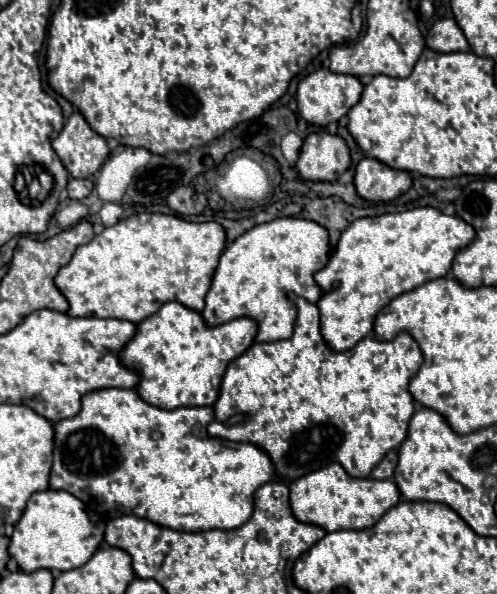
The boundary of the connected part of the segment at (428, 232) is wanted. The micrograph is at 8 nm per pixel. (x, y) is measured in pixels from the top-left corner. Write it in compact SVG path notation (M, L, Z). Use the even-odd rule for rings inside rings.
M431 206L355 220L355 224L351 224L339 238L329 264L315 274L315 282L325 288L325 296L317 302L317 306L321 312L321 334L327 344L337 352L353 348L359 340L373 332L373 322L381 308L385 308L395 296L409 292L427 280L447 276L455 254L467 248L471 240L475 240L475 228L471 228L471 224L459 220L459 216L447 216ZM335 280L339 280L337 290L331 288Z

